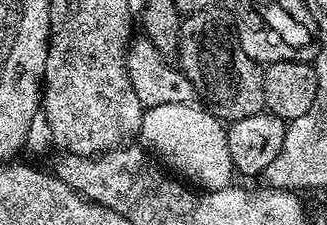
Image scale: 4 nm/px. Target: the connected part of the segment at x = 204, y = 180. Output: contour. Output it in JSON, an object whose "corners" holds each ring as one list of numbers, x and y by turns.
{"corners":[[190,103,145,109,141,115,140,140,154,154,157,152,162,157,160,160,174,174,182,173,182,175,177,175,184,178,186,182,192,183,205,191,228,189,232,182,229,180,235,177,235,170,227,147,226,126,214,117,208,108,196,109,195,106,196,104]]}

